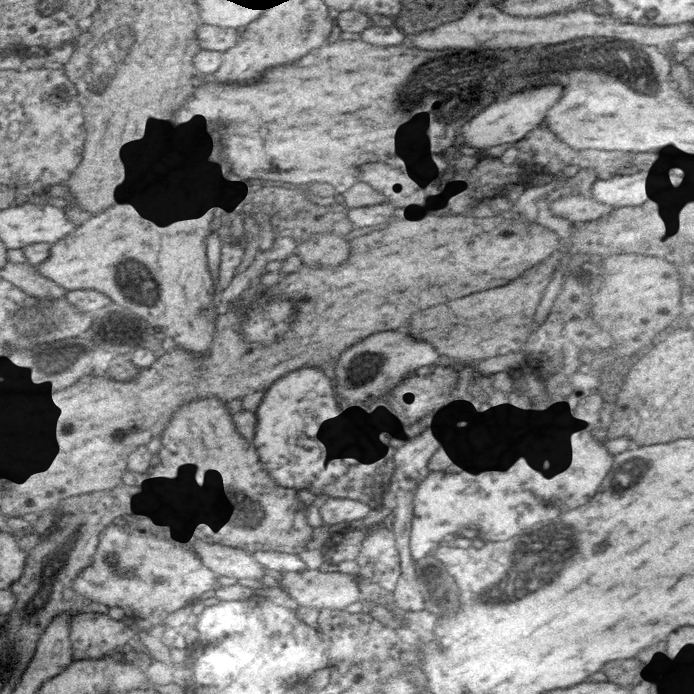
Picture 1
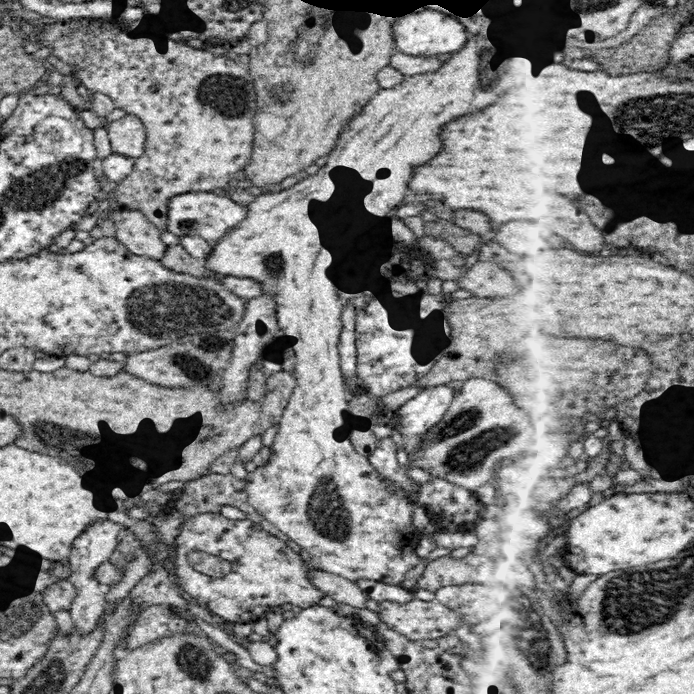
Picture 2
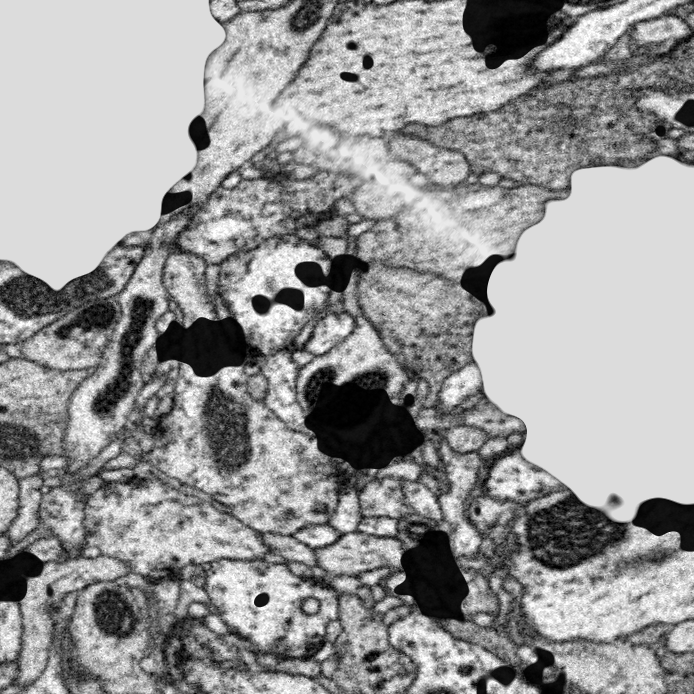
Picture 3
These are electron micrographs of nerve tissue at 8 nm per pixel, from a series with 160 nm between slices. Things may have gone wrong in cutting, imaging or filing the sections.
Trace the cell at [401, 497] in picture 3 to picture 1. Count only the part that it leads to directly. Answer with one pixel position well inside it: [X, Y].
[344, 547]

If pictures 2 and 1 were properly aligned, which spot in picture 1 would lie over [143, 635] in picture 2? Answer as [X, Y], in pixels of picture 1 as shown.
[76, 649]

